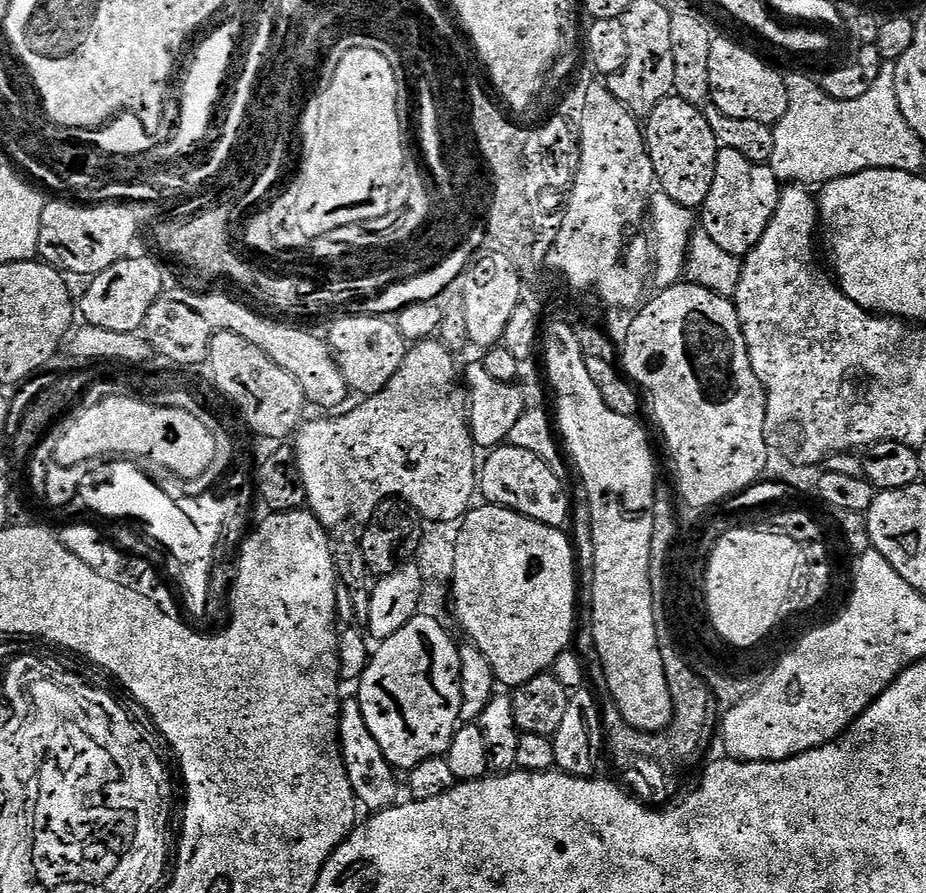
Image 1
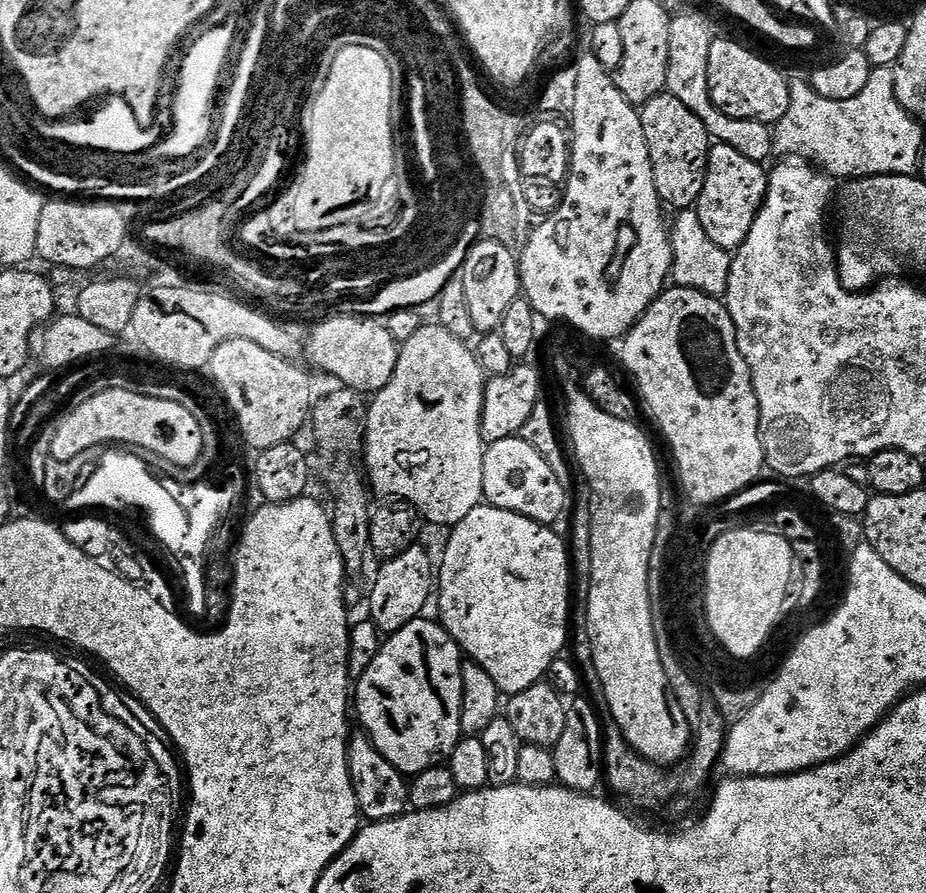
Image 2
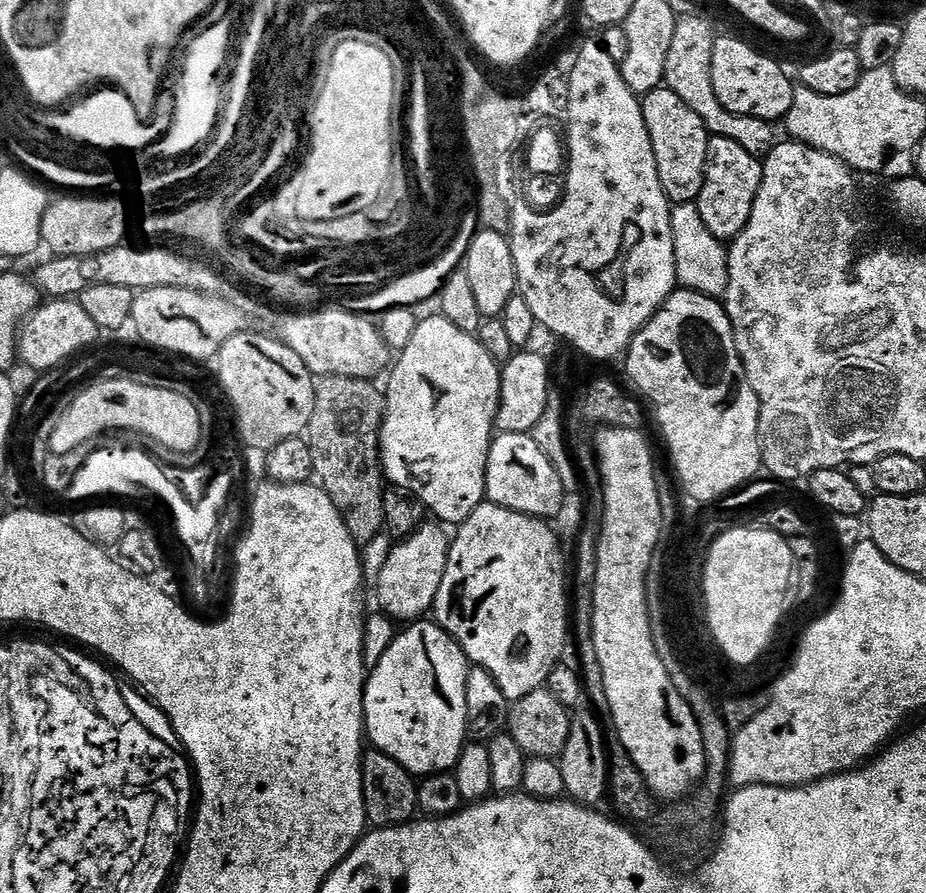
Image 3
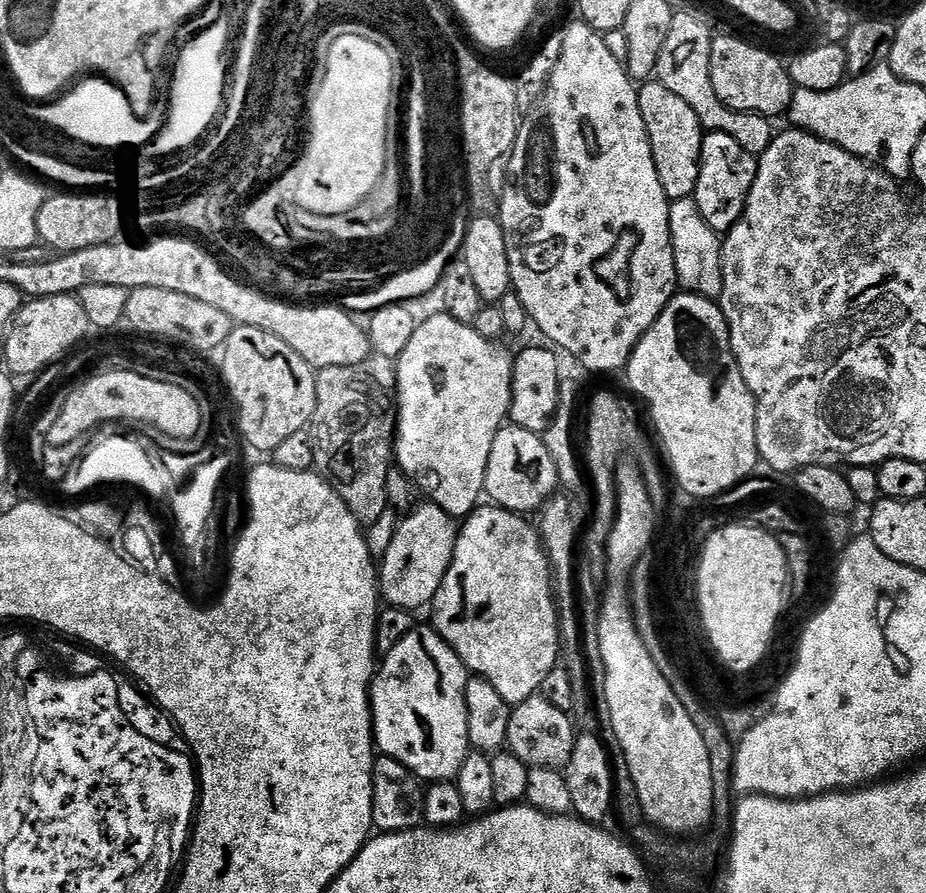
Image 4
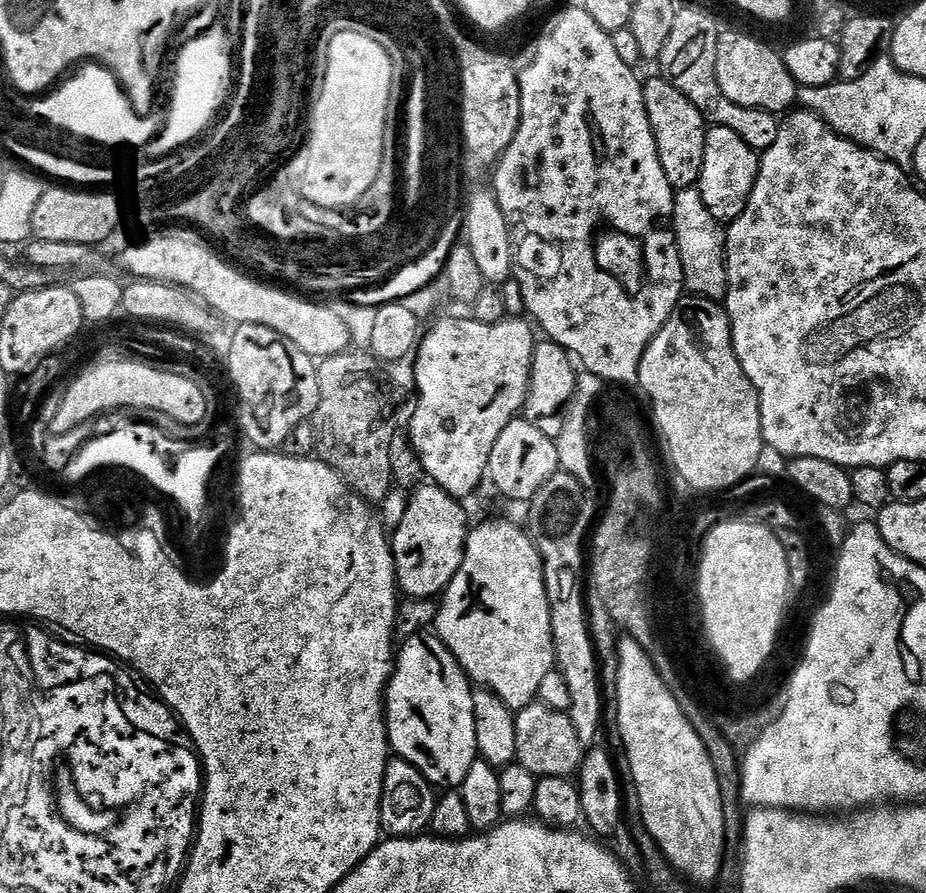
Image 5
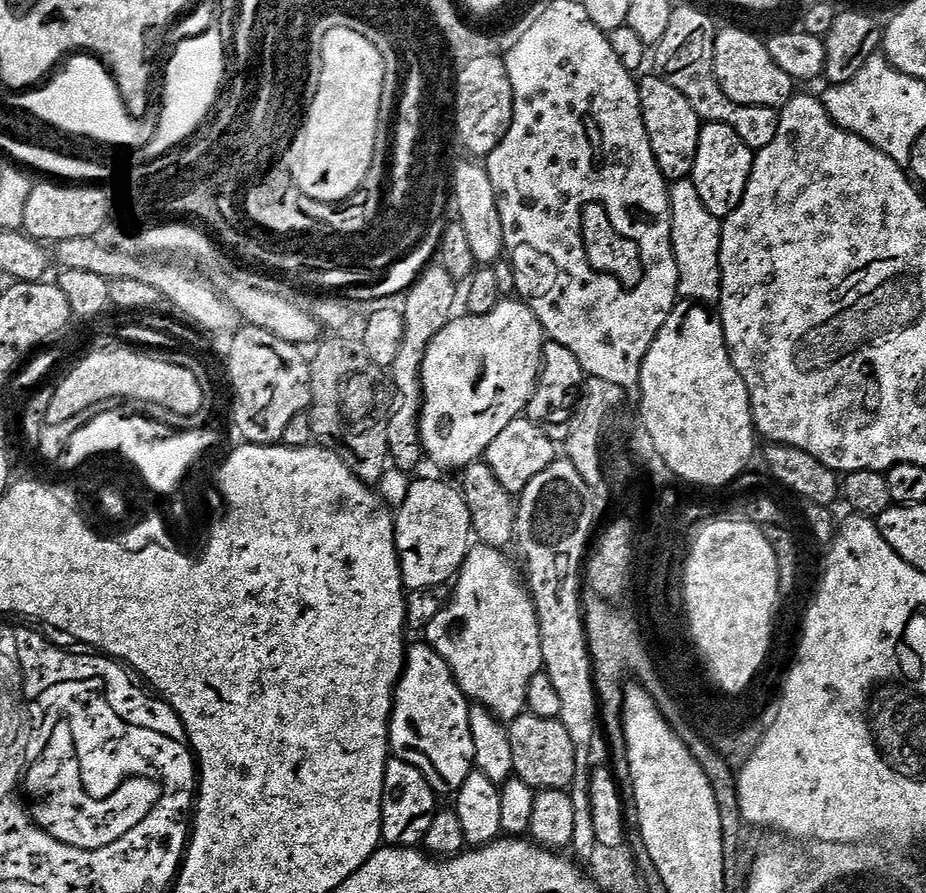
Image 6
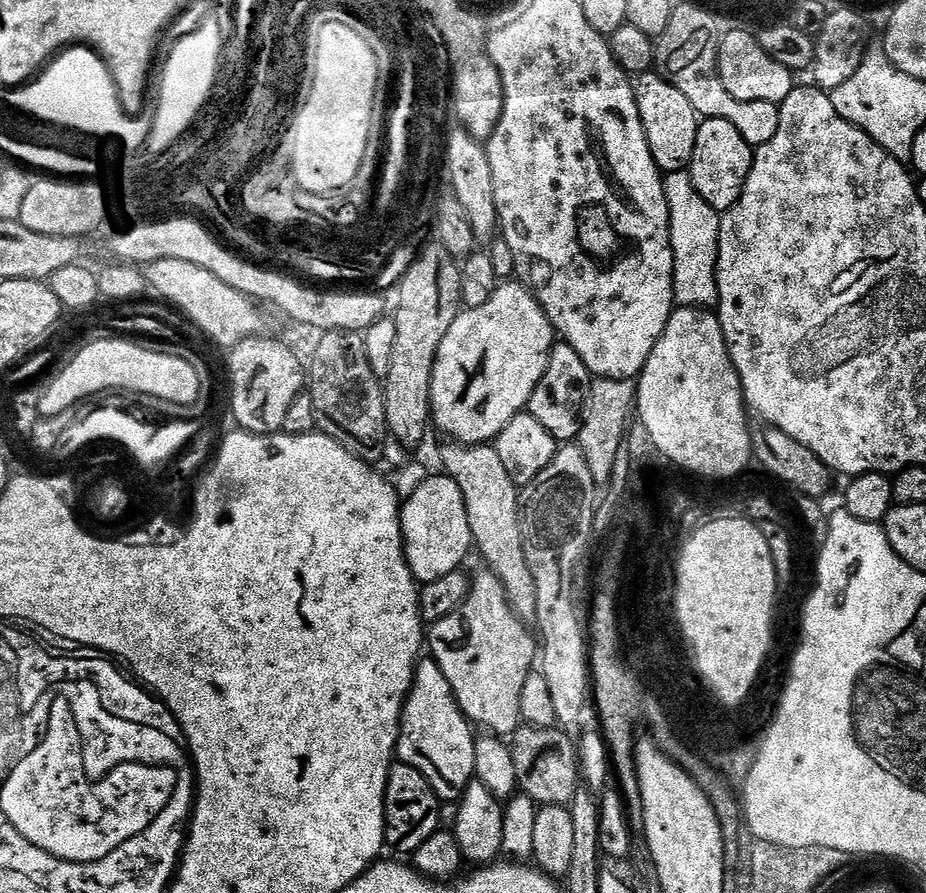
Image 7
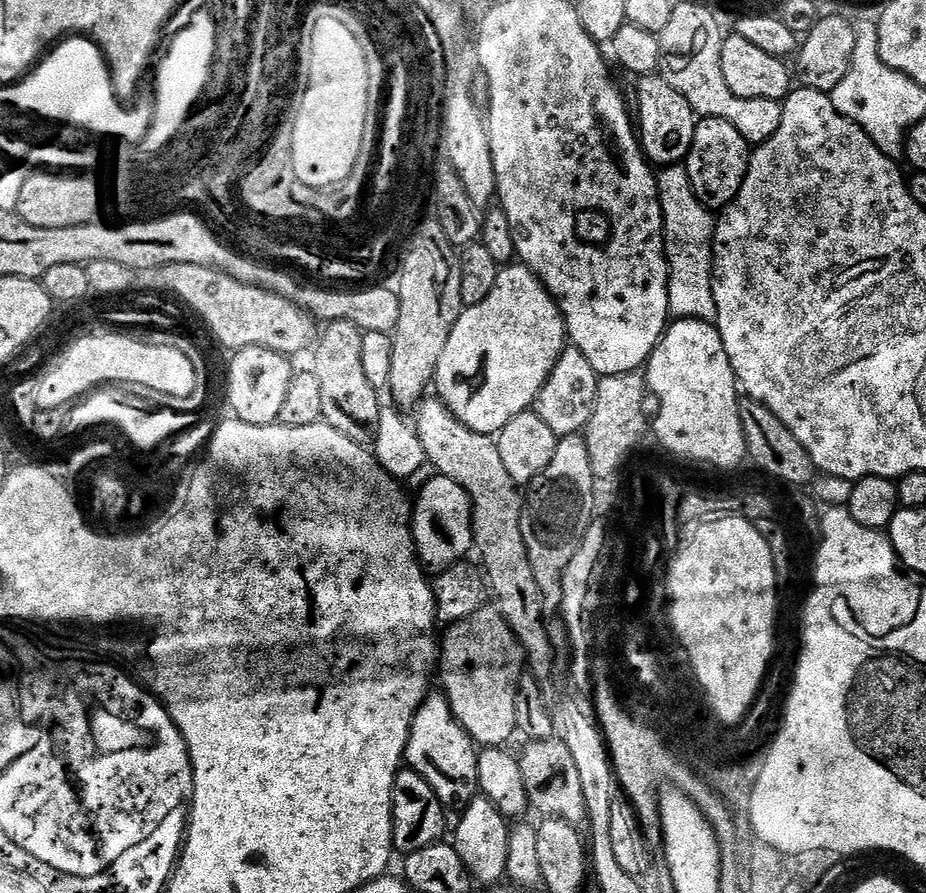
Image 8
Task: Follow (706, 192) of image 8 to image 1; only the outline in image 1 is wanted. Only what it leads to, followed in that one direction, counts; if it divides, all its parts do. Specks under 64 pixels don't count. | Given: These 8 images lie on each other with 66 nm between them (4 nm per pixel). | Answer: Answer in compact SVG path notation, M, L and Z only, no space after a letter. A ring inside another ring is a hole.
M720 148L716 154L714 166L714 186L710 186L710 194L706 194L704 207L699 209L698 220L702 223L702 231L714 238L716 245L726 254L745 257L766 234L766 226L770 226L770 218L774 218L774 210L778 210L778 202L782 191L782 182L767 164L750 162L750 158L738 154L738 150Z

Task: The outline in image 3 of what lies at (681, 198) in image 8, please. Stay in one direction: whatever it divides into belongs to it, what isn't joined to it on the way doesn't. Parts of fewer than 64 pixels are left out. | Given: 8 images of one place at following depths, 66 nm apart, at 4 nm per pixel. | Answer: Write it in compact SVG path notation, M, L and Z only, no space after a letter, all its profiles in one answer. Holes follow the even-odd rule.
M677 204L673 207L670 239L672 239L670 255L674 265L674 280L676 276L677 282L680 283L677 285L689 292L722 298L730 282L728 248L725 241L714 238L714 234L710 234L695 204Z

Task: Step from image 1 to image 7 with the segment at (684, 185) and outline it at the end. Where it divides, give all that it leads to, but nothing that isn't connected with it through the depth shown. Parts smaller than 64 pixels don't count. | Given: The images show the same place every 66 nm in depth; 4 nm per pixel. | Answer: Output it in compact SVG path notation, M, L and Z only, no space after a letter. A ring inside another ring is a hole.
M655 71L639 73L634 87L642 126L646 130L654 162L664 174L685 171L692 163L702 117L696 113L694 106L690 106L690 98L686 98L682 90L675 88L669 80Z

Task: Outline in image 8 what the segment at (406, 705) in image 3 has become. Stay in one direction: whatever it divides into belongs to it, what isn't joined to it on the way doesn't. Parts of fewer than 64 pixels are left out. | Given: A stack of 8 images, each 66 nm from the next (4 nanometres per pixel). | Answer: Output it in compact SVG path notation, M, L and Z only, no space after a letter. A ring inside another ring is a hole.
M429 695L418 710L408 735L406 764L418 774L422 774L426 782L430 782L431 788L438 794L445 807L452 808L454 804L463 805L478 795L474 787L478 774L478 745L468 735L467 730L457 722L452 708L448 705L447 696Z

